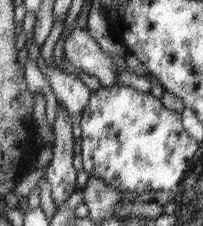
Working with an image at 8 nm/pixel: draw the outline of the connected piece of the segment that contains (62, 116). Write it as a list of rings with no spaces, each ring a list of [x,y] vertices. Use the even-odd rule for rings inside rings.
[[[59,103],[56,109],[56,119],[53,124],[55,141],[52,145],[53,158],[47,166],[46,174],[43,178],[47,179],[51,185],[51,195],[54,203],[58,206],[64,202],[73,192],[77,191],[73,145],[73,120],[72,114]]]

